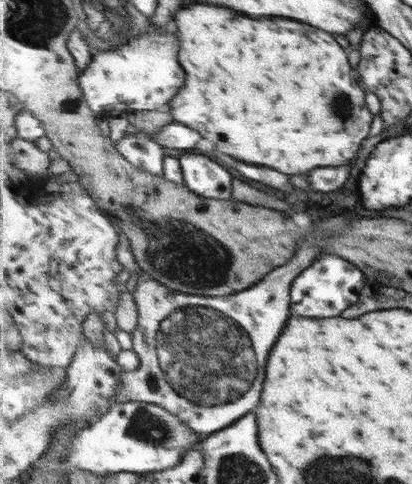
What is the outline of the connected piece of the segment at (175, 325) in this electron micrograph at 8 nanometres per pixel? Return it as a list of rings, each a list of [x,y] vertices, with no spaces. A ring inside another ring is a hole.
[[[324,235],[318,237],[318,240],[316,236],[308,236],[298,245],[297,255],[289,264],[274,269],[251,288],[228,296],[199,296],[176,292],[142,271],[133,292],[139,307],[138,322],[130,335],[134,362],[125,367],[120,375],[121,390],[114,400],[157,403],[172,415],[181,417],[191,430],[203,436],[230,427],[246,413],[256,409],[262,399],[268,355],[293,315],[290,290],[293,281],[324,253]],[[166,379],[170,379],[172,385],[182,385],[182,397],[170,387]]]

